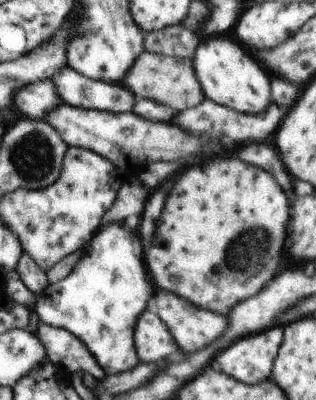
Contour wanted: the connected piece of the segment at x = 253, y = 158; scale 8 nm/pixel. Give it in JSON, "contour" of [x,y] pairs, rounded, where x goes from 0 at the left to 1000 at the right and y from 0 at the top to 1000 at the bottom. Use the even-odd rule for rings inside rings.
{"contour":[[[835,355],[785,360],[785,365],[759,370],[747,390],[759,390],[759,400],[772,400],[772,405],[791,405],[791,410],[804,410],[804,415],[835,420],[842,430],[861,430],[861,440],[873,440],[880,460],[886,460],[905,480],[924,485],[918,440],[911,440],[911,430],[899,425],[892,400],[886,400],[886,390],[873,385],[873,375],[867,375],[861,365],[848,365],[848,360],[835,360]]]}

